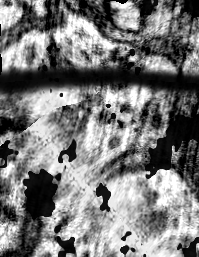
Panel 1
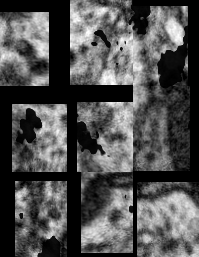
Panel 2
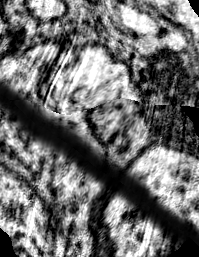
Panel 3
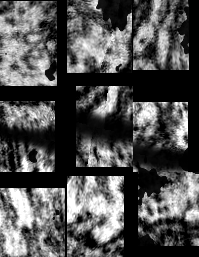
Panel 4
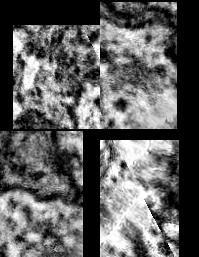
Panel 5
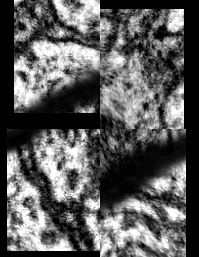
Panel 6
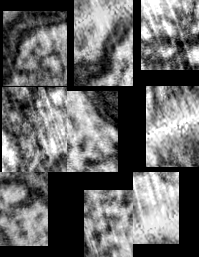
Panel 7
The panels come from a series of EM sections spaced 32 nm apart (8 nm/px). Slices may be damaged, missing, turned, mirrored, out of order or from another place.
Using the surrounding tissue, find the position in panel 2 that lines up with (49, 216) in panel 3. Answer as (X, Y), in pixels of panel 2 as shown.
(28, 203)

